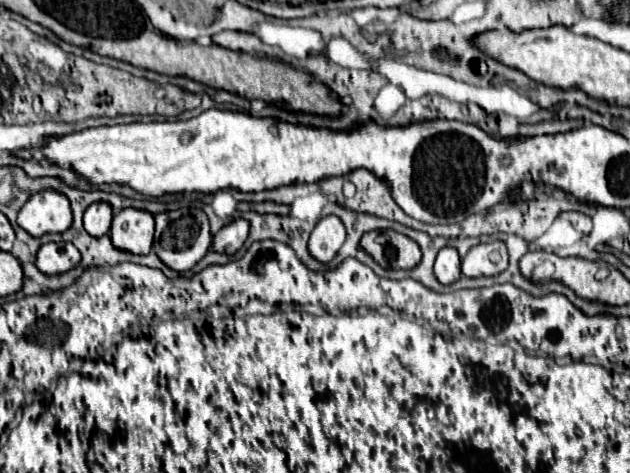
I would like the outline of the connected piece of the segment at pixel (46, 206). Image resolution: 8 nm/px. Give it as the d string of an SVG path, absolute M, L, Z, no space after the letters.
M52 189L32 193L18 213L18 225L34 237L64 233L72 225L70 199Z

